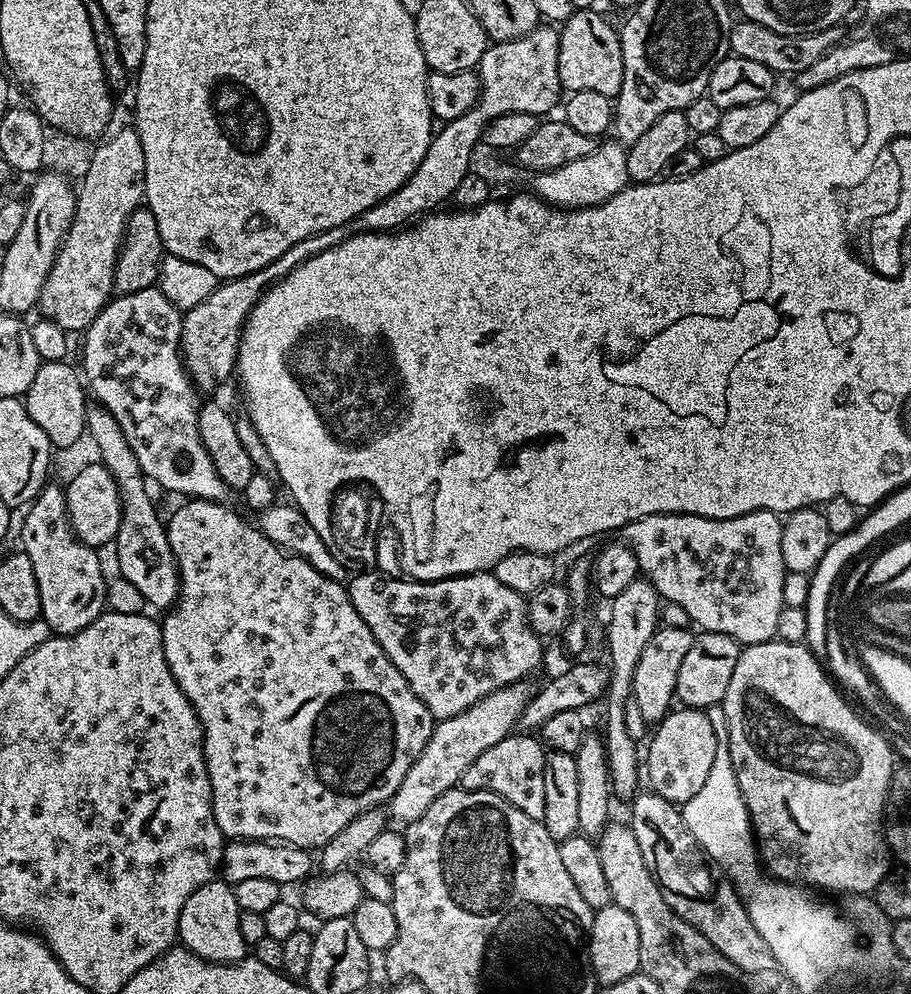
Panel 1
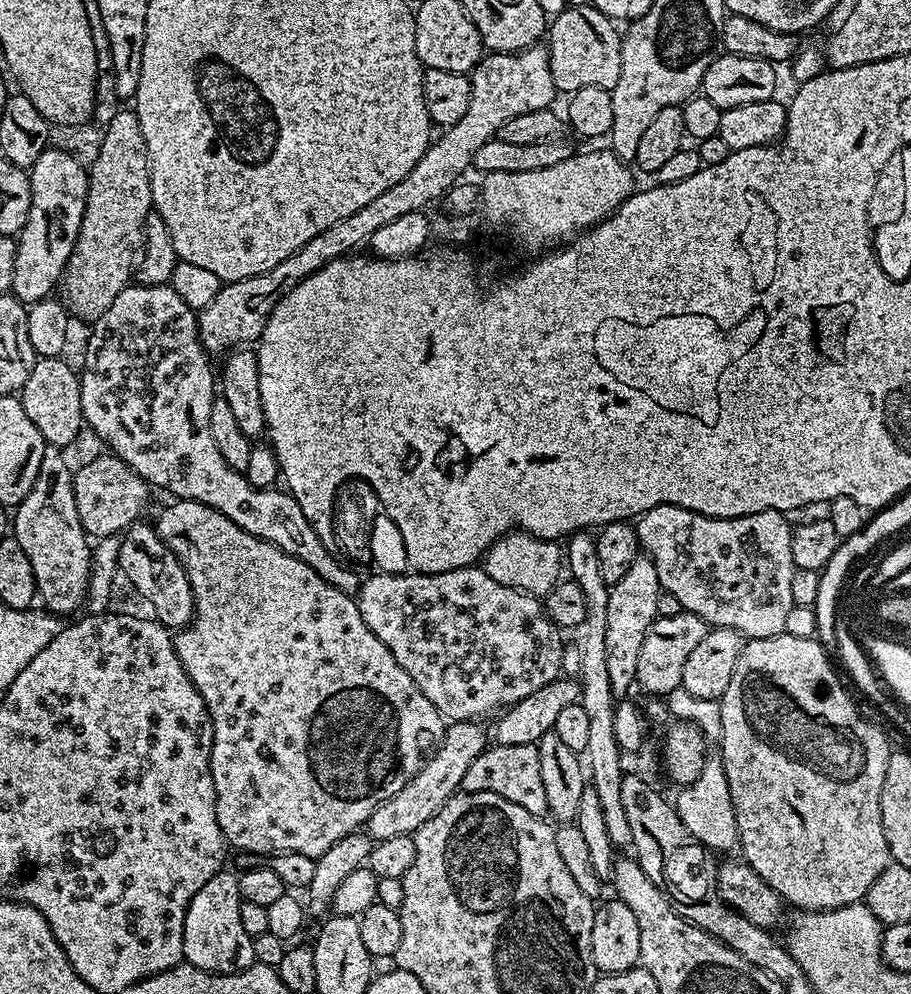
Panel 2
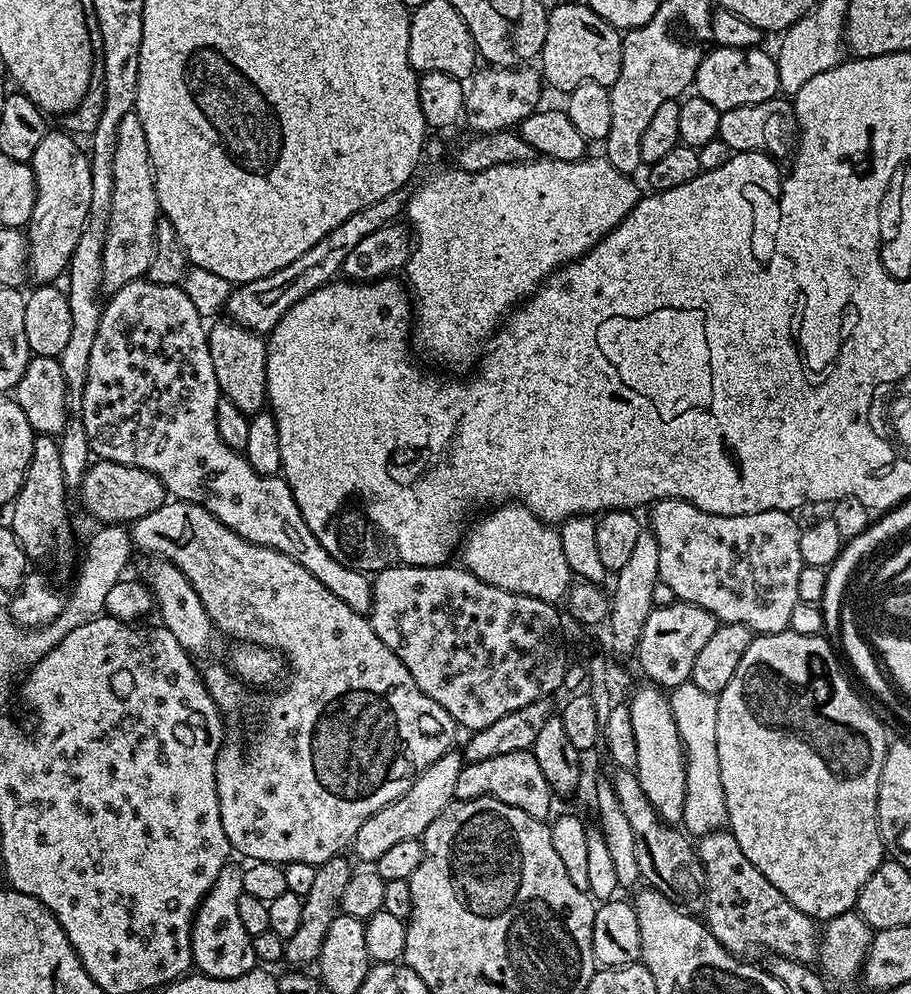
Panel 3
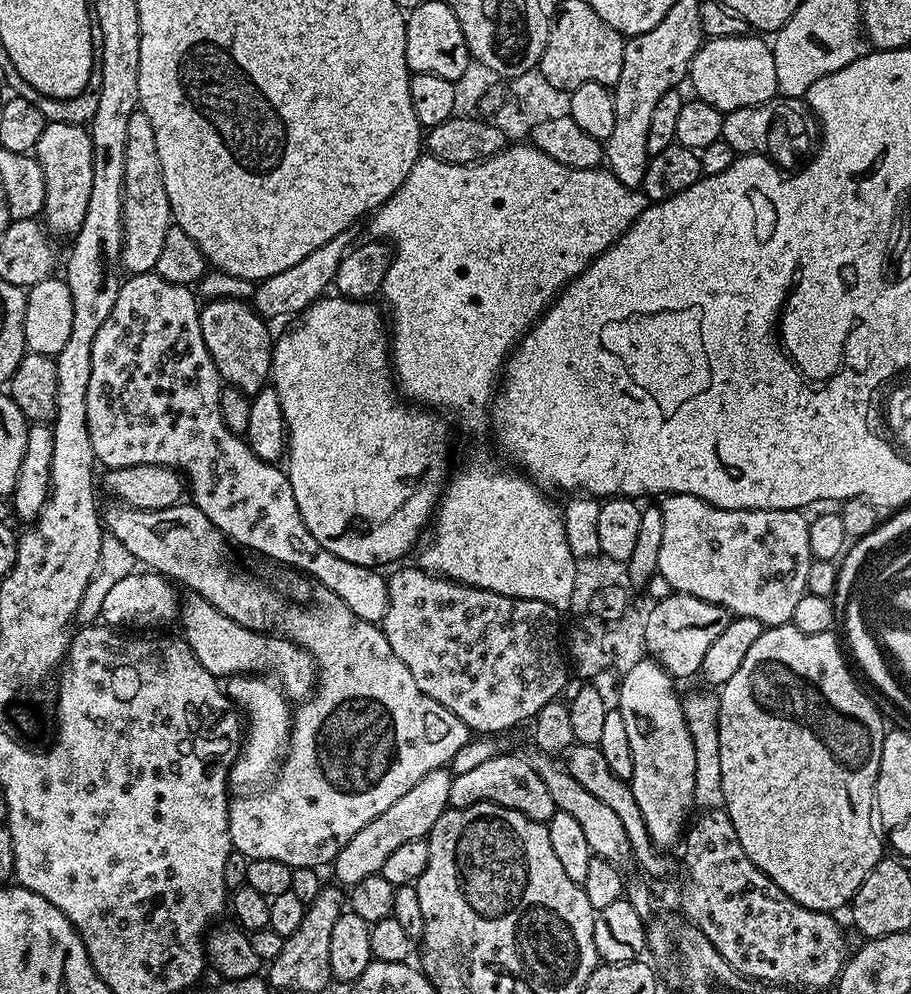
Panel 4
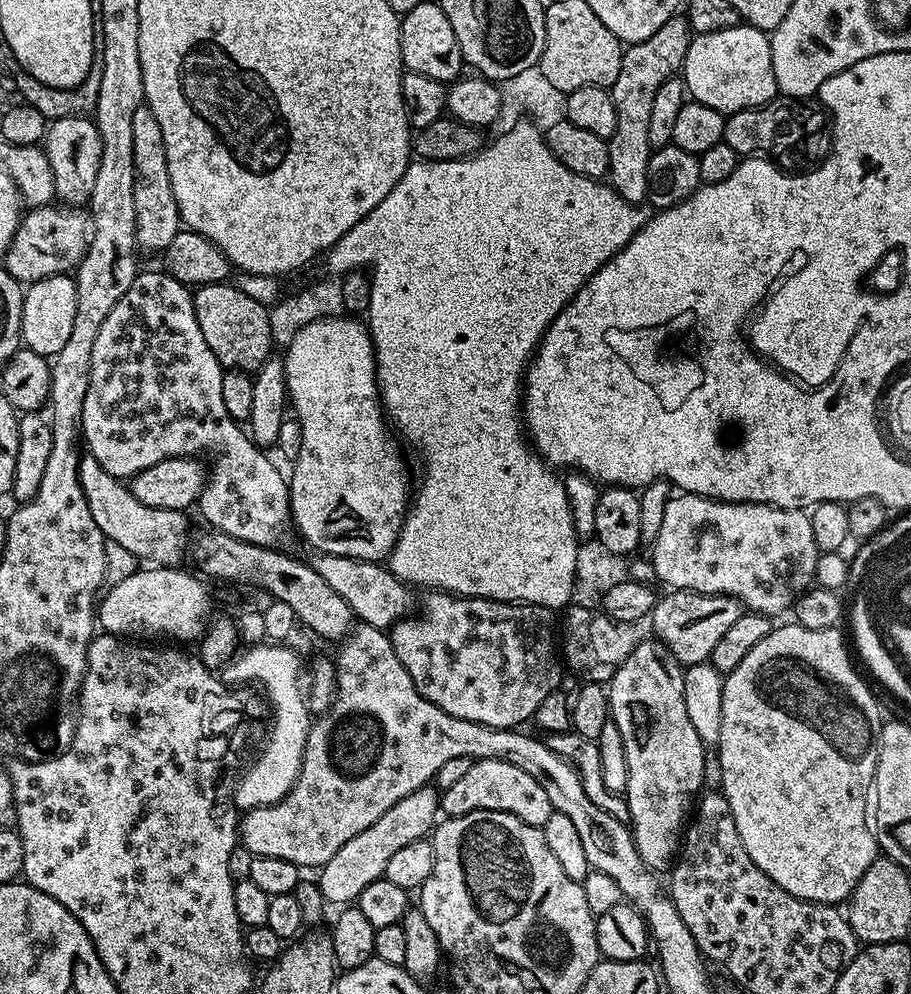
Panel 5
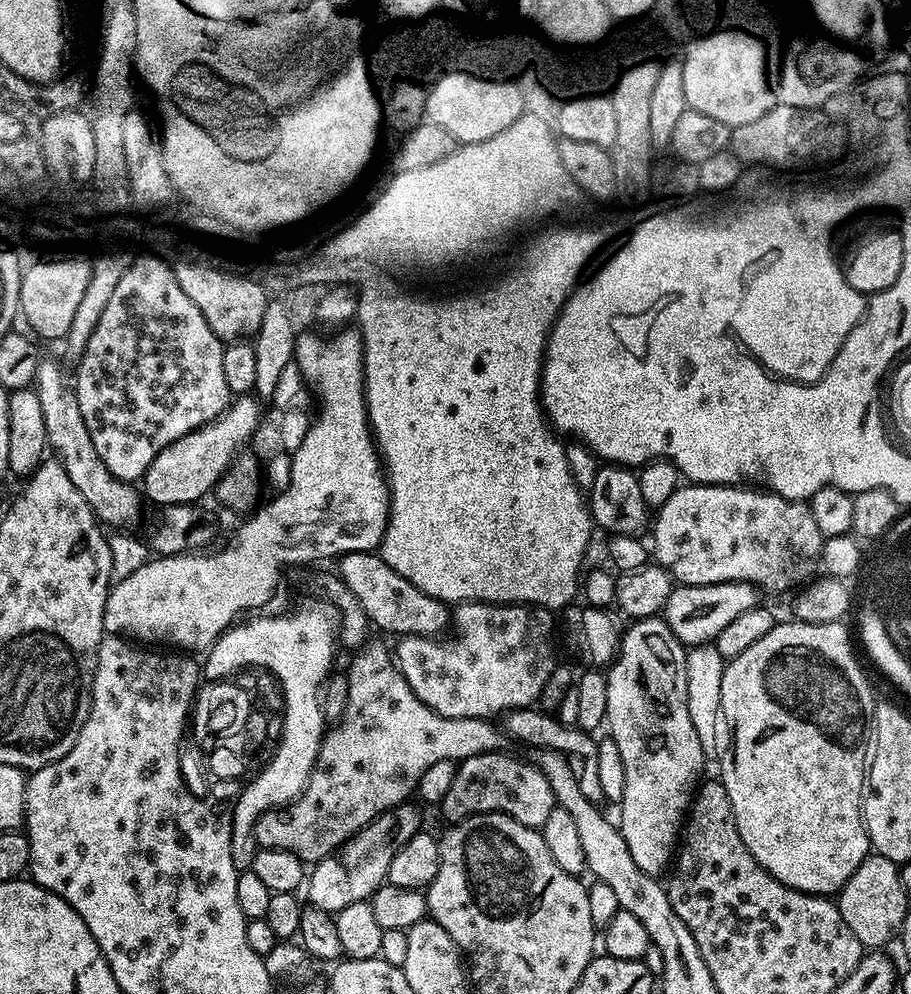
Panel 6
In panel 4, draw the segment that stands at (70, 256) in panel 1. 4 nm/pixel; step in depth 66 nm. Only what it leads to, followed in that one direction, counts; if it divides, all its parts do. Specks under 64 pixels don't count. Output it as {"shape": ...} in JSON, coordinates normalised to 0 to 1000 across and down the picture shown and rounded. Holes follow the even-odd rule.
{"shape":[[[150,111],[143,115],[143,123],[138,127],[138,179],[136,180],[136,242],[132,253],[132,264],[135,273],[141,276],[165,274],[170,271],[178,246],[182,239],[182,231],[190,228],[191,222],[187,211],[187,199],[182,199],[182,187],[178,183],[178,171],[173,163],[173,147],[169,144],[169,127],[165,127],[165,119]]]}

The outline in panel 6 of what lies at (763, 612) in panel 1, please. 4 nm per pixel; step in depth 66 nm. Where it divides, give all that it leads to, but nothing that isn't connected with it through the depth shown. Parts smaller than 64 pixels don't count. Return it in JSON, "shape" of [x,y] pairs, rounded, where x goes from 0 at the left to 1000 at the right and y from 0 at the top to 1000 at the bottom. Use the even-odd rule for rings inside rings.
{"shape":[[[761,486],[743,491],[735,501],[731,501],[729,508],[719,516],[715,539],[719,566],[731,572],[743,589],[810,586],[825,588],[839,598],[868,597],[888,587],[900,571],[900,558],[907,542],[894,526],[894,517],[886,506],[864,503],[846,494],[827,493],[821,489]]]}

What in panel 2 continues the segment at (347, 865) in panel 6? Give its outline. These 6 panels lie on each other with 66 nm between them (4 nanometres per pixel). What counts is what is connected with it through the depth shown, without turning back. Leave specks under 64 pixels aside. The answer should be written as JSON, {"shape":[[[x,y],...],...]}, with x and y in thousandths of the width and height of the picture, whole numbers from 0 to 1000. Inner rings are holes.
{"shape":[[[502,724],[488,731],[486,746],[467,764],[454,783],[406,819],[402,836],[409,846],[434,843],[437,839],[453,840],[494,802],[506,796],[505,788],[512,775],[516,775],[516,767],[538,748],[537,737],[536,740],[531,737],[529,729],[520,724]]]}

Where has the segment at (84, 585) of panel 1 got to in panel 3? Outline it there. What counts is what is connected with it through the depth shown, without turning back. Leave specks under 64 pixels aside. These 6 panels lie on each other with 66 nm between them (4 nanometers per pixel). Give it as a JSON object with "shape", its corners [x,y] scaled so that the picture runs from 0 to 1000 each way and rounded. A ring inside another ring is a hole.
{"shape":[[[41,438],[24,493],[20,493],[11,508],[13,536],[20,541],[20,545],[24,545],[24,553],[29,553],[32,564],[67,561],[72,567],[78,565],[79,527],[75,524],[75,498],[77,492],[68,477],[65,442]]]}

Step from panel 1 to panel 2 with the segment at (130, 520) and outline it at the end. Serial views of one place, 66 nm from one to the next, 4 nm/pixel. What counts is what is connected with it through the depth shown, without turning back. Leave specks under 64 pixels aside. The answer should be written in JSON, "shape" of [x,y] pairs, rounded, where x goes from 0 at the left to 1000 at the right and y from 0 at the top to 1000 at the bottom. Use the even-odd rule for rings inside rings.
{"shape":[[[150,525],[132,539],[130,555],[130,575],[145,587],[145,592],[160,604],[170,623],[186,634],[205,631],[214,616],[211,591],[198,562],[182,549],[182,545],[172,537],[166,526]]]}

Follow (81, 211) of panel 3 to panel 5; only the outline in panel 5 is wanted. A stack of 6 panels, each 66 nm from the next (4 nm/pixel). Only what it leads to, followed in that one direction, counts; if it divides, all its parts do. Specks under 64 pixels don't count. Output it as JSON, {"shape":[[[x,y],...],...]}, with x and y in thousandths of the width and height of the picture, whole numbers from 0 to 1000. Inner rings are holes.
{"shape":[[[89,115],[56,122],[46,148],[50,159],[55,159],[55,171],[59,171],[61,201],[75,207],[95,206],[103,191],[103,175],[108,175],[108,163],[112,159],[112,139],[104,120]]]}

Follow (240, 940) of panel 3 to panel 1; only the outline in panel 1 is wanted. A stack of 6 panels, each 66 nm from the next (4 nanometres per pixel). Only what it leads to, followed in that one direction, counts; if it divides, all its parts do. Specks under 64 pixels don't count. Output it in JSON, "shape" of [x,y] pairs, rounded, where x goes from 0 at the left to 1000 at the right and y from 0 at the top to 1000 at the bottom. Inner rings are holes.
{"shape":[[[245,883],[231,884],[217,891],[217,895],[204,903],[204,911],[200,911],[200,920],[195,924],[196,949],[233,970],[260,970],[274,958],[274,951],[266,944],[266,936],[261,932],[263,919],[255,890]]]}

